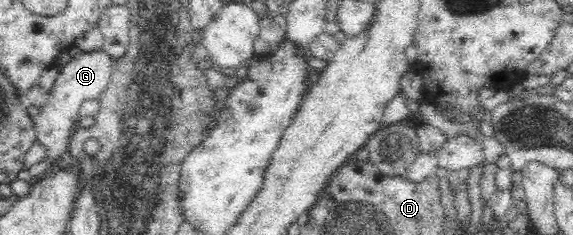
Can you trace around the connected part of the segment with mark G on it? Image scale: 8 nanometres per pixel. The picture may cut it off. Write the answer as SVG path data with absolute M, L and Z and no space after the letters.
M103 48L96 51L82 51L71 61L59 68L57 80L48 91L45 106L32 118L36 142L46 149L48 157L54 161L68 155L69 138L73 136L80 120L79 111L85 100L95 100L103 93L112 72L112 57Z

